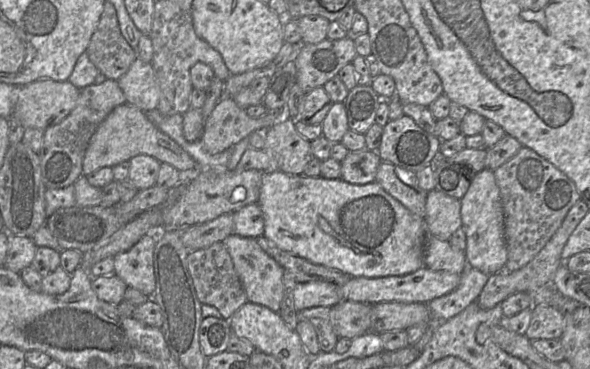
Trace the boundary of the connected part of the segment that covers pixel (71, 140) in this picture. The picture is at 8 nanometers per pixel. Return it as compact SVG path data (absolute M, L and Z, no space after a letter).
M106 79L100 84L93 83L80 90L73 110L62 121L44 131L39 156L42 178L47 189L64 188L75 183L83 174L83 158L97 127L114 108L126 102L117 80Z

